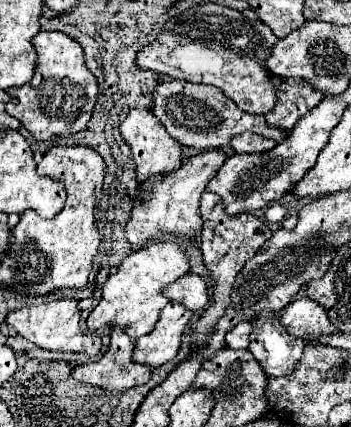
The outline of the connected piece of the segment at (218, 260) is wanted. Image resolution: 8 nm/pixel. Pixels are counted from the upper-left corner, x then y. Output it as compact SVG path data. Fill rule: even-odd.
M203 192L199 214L201 214L201 220L203 220L201 236L199 236L201 238L203 262L213 276L213 288L215 290L213 290L213 304L205 310L203 318L193 322L193 326L191 326L193 328L193 332L191 332L193 348L207 344L207 340L205 340L207 334L213 332L213 326L225 314L225 306L229 304L229 294L231 294L231 288L233 288L233 280L235 280L237 272L241 270L241 264L245 264L263 246L263 242L273 234L267 222L263 222L261 218L257 218L249 212L243 212L243 214L237 214L237 216L225 214L221 198L213 192Z

